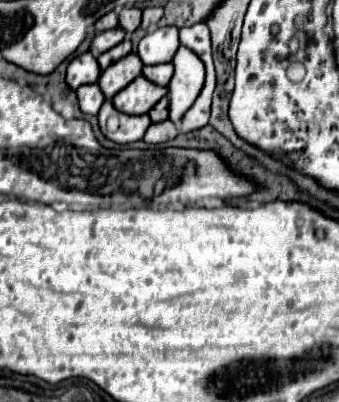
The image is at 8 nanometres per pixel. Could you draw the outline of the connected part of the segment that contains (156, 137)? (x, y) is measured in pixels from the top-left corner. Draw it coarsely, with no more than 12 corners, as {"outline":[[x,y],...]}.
{"outline":[[166,119],[152,123],[146,143],[162,143],[178,135],[176,125]]}

